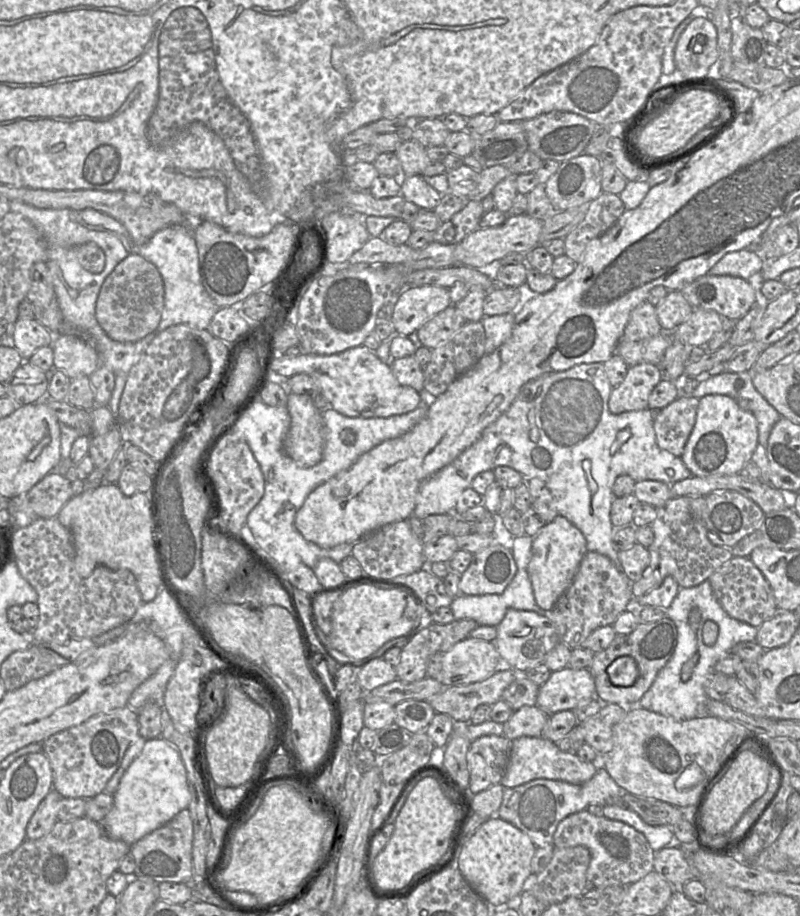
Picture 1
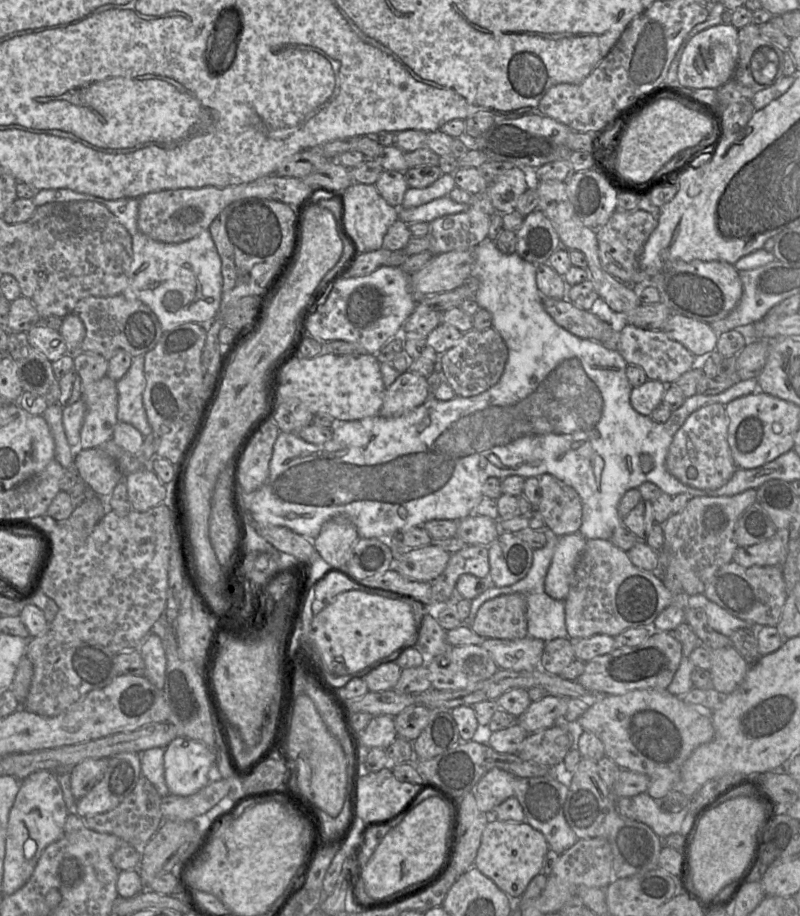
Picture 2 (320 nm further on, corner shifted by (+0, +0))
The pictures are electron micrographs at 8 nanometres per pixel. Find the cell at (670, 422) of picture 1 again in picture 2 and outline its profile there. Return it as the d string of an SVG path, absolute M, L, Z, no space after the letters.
M712 403L693 412L675 433L665 466L681 483L696 488L714 490L725 485L738 469L728 443L729 417L725 406Z

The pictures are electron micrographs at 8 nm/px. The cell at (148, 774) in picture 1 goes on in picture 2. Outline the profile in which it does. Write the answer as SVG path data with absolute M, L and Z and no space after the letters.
M176 737L164 753L164 776L169 793L189 796L201 790L214 776L215 762L215 751L202 742Z

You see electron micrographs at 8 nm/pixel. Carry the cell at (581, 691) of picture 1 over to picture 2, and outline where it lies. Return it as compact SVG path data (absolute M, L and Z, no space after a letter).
M546 694L538 701L532 701L517 723L528 733L554 726L564 718L568 707L568 698Z

